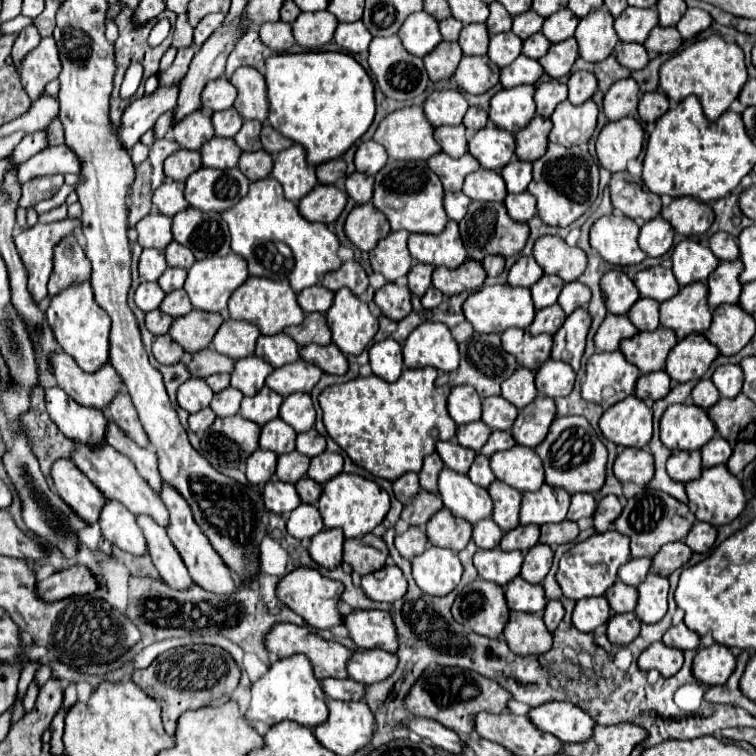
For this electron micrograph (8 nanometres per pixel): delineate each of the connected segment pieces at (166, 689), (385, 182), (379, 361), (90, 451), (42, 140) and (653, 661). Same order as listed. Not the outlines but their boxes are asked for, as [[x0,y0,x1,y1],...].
[[133,644,241,736],[373,160,447,234],[369,338,403,382],[73,444,169,528],[13,132,47,164],[637,642,683,676]]

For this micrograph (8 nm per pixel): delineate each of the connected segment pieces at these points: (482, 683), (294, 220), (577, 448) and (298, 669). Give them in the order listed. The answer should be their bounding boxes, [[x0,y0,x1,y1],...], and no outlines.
[[405,668,513,738],[221,178,341,292],[535,416,607,494],[245,654,329,730]]

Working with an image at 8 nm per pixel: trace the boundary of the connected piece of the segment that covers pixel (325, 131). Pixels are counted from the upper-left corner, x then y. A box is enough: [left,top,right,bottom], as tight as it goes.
[265,52,375,166]

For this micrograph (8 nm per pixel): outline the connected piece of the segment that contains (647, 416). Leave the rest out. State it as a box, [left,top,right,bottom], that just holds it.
[599,394,653,448]

